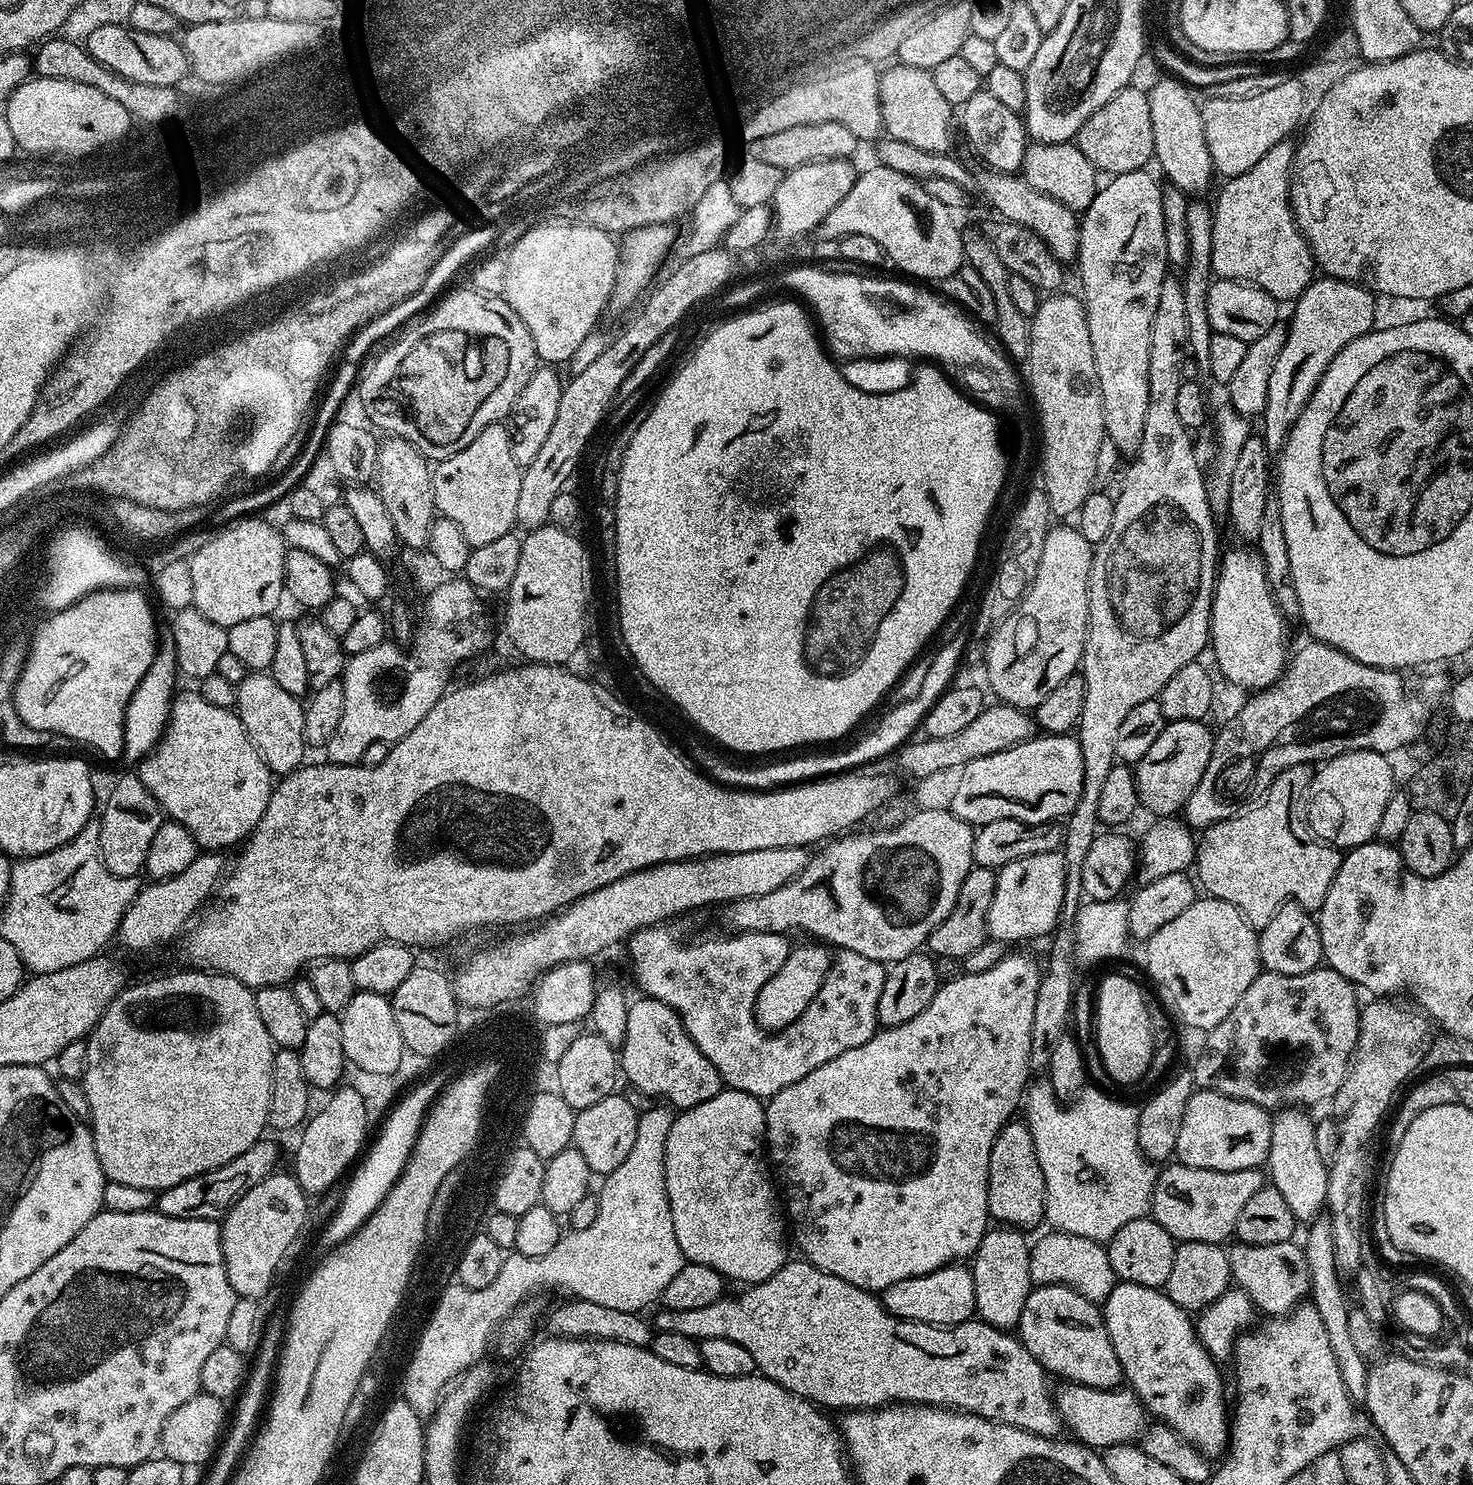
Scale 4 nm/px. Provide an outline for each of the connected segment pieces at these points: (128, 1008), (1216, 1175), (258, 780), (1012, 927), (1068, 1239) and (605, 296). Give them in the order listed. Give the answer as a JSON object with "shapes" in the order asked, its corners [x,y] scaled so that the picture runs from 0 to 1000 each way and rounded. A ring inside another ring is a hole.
{"shapes":[[[[127,654],[119,655],[117,657],[109,657],[107,660],[98,660],[96,663],[88,662],[84,668],[77,672],[65,692],[58,698],[60,714],[56,729],[61,745],[61,759],[65,770],[67,782],[73,795],[83,796],[86,799],[111,801],[121,799],[121,796],[126,796],[126,793],[144,789],[148,785],[153,785],[153,782],[162,780],[162,777],[167,777],[167,774],[170,774],[170,772],[172,772],[172,769],[180,764],[179,760],[183,759],[186,704],[175,684],[173,667],[162,661],[162,659],[151,657],[149,655]]],[[[796,782],[787,787],[781,818],[799,836],[815,835],[819,838],[830,838],[831,834],[838,830],[846,809],[859,799],[859,792],[855,787],[828,789]]],[[[122,465],[117,469],[117,481],[114,483],[114,490],[111,491],[109,500],[94,512],[94,517],[95,525],[99,532],[105,535],[111,545],[112,550],[126,556],[134,569],[138,572],[160,572],[168,566],[175,556],[178,548],[181,548],[186,530],[186,521],[171,502],[162,481],[157,477],[143,475],[143,473],[140,473],[140,470],[137,470],[133,465]]],[[[722,573],[705,574],[681,582],[676,587],[675,607],[672,607],[671,613],[671,630],[674,633],[685,634],[684,633],[701,633],[703,630],[710,630],[709,631],[711,631],[712,629],[716,628],[717,624],[720,621],[721,602],[723,599],[724,583],[722,582]]],[[[714,829],[703,838],[699,844],[699,859],[701,865],[722,865],[735,871],[743,878],[749,877],[759,863],[753,850],[752,841],[745,835],[735,834],[733,832]]],[[[394,149],[388,151],[367,151],[359,153],[356,159],[350,162],[350,165],[344,170],[344,193],[341,201],[354,214],[357,222],[360,222],[360,228],[363,228],[365,240],[375,246],[388,243],[392,233],[398,226],[405,223],[407,212],[410,207],[413,207],[417,190],[418,189],[418,178],[420,177],[420,164],[413,157],[403,152]]]]}

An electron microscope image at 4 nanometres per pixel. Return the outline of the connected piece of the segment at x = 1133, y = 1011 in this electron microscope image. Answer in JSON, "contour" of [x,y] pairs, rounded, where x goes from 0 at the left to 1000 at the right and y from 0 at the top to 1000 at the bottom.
{"contour":[[[752,657],[744,668],[744,708],[749,722],[758,730],[768,730],[777,727],[782,714],[782,708],[785,702],[782,701],[782,692],[779,682],[779,673],[777,668],[766,657]]]}

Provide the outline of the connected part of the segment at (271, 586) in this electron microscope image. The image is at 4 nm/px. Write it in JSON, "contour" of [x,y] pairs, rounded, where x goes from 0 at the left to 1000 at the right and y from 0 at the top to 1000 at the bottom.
{"contour":[[[164,349],[150,356],[152,356],[147,361],[142,360],[129,376],[132,389],[131,407],[137,413],[140,413],[143,419],[148,419],[152,423],[159,422],[162,419],[167,419],[167,416],[185,415],[190,407],[190,403],[193,403],[194,401],[193,392],[194,367],[192,360],[188,356],[184,356],[179,349]]]}

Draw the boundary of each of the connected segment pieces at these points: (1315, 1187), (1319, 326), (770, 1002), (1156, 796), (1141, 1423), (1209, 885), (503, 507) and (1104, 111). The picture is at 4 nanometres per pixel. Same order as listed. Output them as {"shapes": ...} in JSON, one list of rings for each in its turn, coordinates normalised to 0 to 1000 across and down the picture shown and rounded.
{"shapes":[[[[879,745],[872,746],[866,749],[862,764],[862,774],[859,782],[859,789],[863,799],[873,807],[873,811],[881,823],[890,823],[900,815],[902,807],[902,785],[895,778],[895,771],[892,770],[893,760],[891,752]]],[[[904,187],[891,188],[888,195],[880,200],[877,216],[873,218],[874,227],[865,244],[865,249],[862,249],[862,263],[857,278],[857,293],[862,305],[866,306],[871,302],[878,284],[881,284],[908,236],[919,230],[919,228],[932,223],[935,218],[934,202],[935,200],[923,191]]],[[[557,634],[540,636],[530,652],[515,668],[513,675],[513,688],[520,696],[530,695],[536,692],[543,684],[553,675],[563,656],[566,641],[564,638]]],[[[794,485],[792,486],[783,499],[783,502],[778,505],[774,514],[771,515],[771,533],[774,535],[774,541],[778,545],[780,544],[785,551],[796,551],[803,545],[804,540],[811,535],[813,527],[816,527],[816,521],[819,521],[819,516],[821,513],[823,507],[823,499],[824,498],[823,491],[819,490],[817,485]]],[[[727,931],[720,933],[716,937],[717,950],[724,964],[726,962],[733,972],[742,976],[749,976],[757,972],[768,972],[776,965],[778,961],[778,949],[768,934],[741,935]]],[[[891,514],[870,519],[864,525],[859,538],[855,540],[859,541],[853,541],[850,543],[853,544],[842,549],[837,548],[834,552],[828,552],[817,558],[814,564],[811,580],[814,597],[821,603],[835,607],[851,626],[858,625],[872,607],[895,613],[906,589],[908,589],[910,572],[893,565],[887,552],[887,532],[891,522]]],[[[341,285],[333,286],[325,292],[325,295],[322,295],[322,298],[319,298],[319,300],[316,300],[316,303],[311,303],[311,306],[298,310],[293,315],[297,345],[309,352],[321,370],[330,368],[330,365],[336,365],[341,362],[341,360],[351,355],[354,316],[352,311],[349,311],[347,297],[347,290]]],[[[766,58],[759,61],[759,63],[756,63],[756,66],[754,66],[754,69],[751,69],[751,71],[743,74],[743,77],[740,77],[740,79],[737,79],[737,82],[735,82],[735,85],[732,88],[729,95],[730,100],[735,101],[735,104],[737,104],[737,106],[740,106],[745,116],[752,116],[752,117],[757,119],[764,117],[766,115],[779,114],[779,110],[781,111],[783,110],[783,82],[781,82],[781,69],[779,61],[776,59],[775,60],[771,59]]]]}

